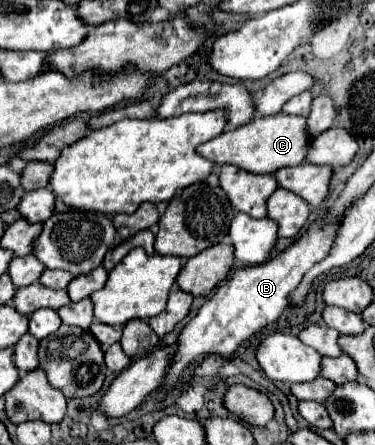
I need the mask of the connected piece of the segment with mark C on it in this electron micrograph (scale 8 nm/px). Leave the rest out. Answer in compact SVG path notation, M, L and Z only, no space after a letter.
M288 114L258 116L246 126L224 132L222 136L204 142L200 146L200 156L216 164L236 164L252 174L274 174L280 168L302 164L306 160L310 138L312 136L306 130L304 116L288 116Z

